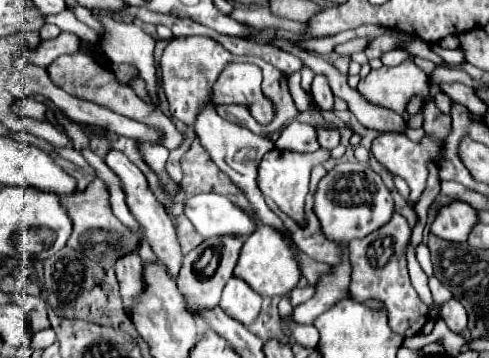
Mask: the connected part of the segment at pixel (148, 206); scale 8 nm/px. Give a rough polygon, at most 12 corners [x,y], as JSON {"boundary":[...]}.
{"boundary":[[123,153],[105,157],[121,179],[147,243],[177,277],[183,253],[175,225]]}

